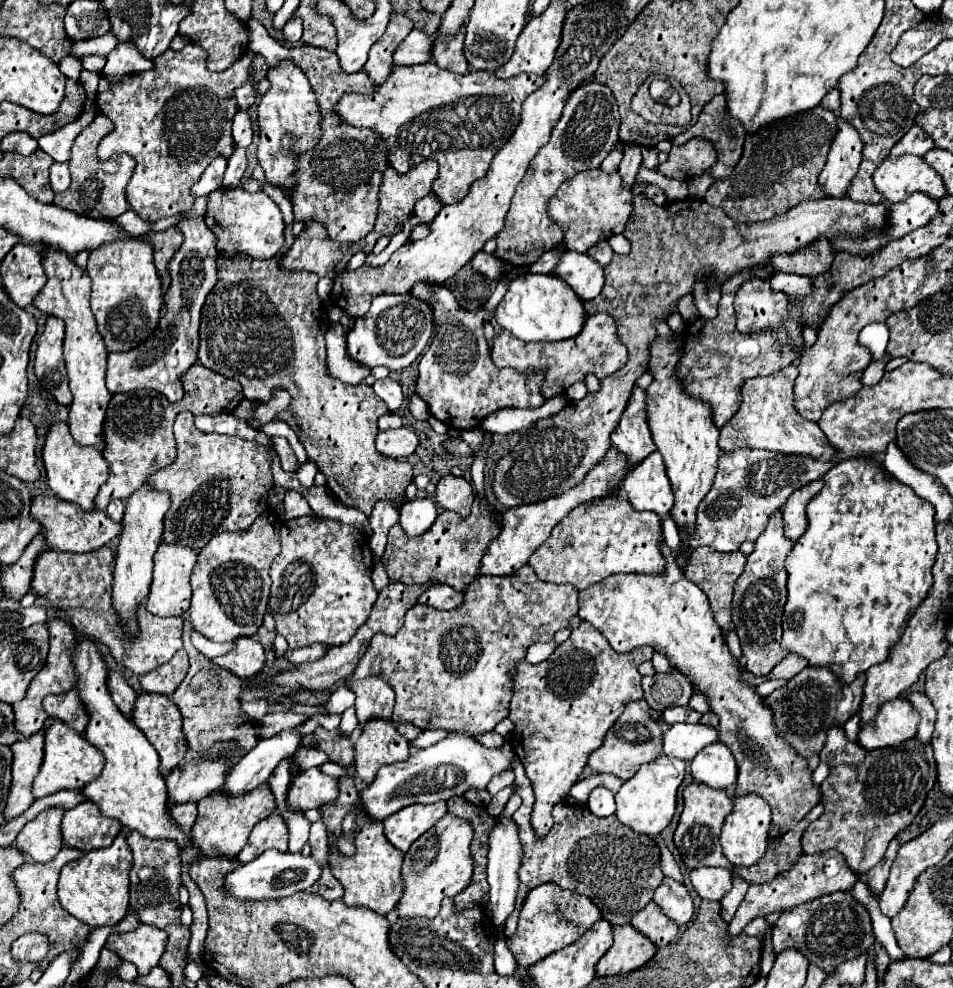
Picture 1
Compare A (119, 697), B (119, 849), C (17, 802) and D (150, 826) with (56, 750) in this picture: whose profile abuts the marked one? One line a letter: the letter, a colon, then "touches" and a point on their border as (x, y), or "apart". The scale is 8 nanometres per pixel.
A: apart
B: apart
C: touches (40, 765)
D: touches (101, 753)

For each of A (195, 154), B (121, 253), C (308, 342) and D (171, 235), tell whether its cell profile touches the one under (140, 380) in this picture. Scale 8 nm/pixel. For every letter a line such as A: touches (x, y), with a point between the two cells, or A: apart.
A: touches (190, 207)
B: touches (150, 335)
C: touches (215, 282)
D: touches (173, 256)

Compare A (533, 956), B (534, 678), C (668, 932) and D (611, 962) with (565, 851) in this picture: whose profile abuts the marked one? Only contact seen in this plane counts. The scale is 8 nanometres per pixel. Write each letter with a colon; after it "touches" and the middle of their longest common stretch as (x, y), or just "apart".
A: touches (561, 887)
B: touches (534, 801)
C: touches (640, 909)
D: touches (620, 924)

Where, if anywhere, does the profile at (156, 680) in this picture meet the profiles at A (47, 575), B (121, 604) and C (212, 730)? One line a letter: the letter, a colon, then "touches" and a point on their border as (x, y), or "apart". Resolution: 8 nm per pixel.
A: touches (162, 663)
B: apart
C: touches (185, 674)

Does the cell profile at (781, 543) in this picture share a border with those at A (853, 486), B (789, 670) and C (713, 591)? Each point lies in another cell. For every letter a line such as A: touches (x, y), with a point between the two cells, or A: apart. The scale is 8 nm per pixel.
A: touches (786, 600)
B: touches (778, 663)
C: touches (732, 593)

